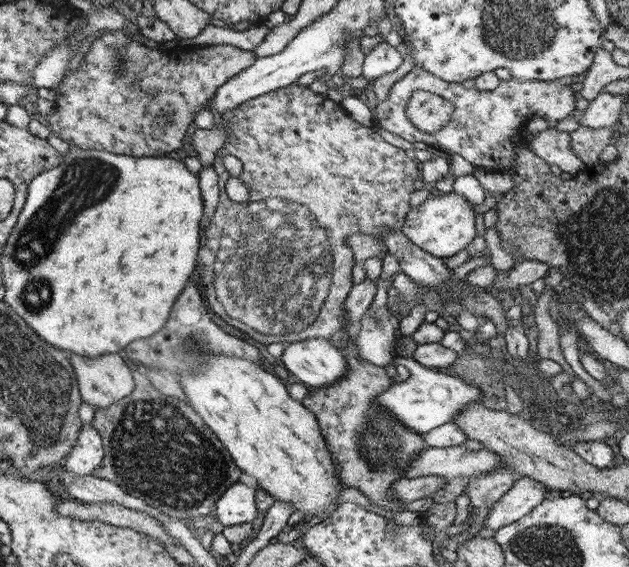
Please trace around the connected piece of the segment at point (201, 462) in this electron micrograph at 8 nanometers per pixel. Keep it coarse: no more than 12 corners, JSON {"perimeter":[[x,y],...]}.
{"perimeter":[[132,373],[94,408],[93,473],[172,520],[243,471],[191,405]]}

